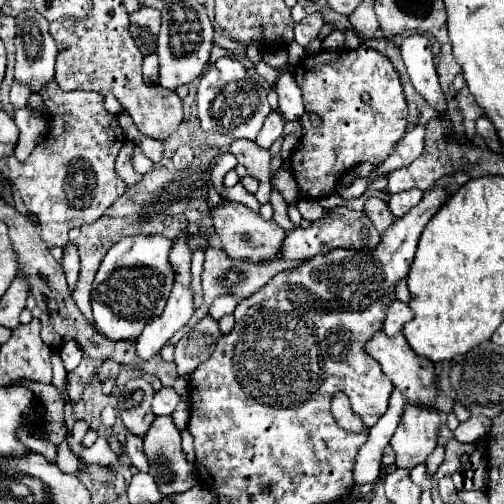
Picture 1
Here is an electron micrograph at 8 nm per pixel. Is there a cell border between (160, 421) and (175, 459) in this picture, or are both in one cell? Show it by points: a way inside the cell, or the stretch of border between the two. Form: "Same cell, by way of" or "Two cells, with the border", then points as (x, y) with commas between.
Same cell, by way of (164, 441)

